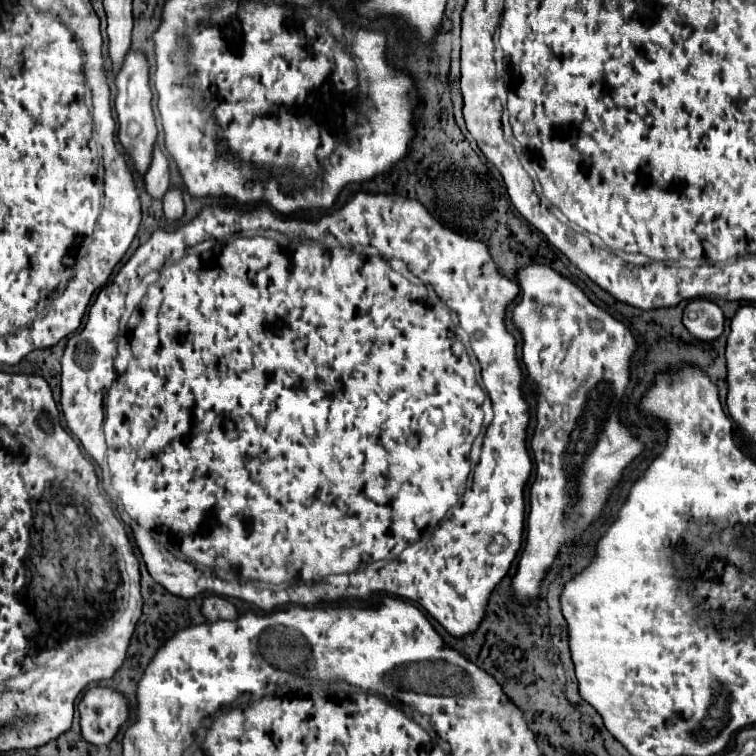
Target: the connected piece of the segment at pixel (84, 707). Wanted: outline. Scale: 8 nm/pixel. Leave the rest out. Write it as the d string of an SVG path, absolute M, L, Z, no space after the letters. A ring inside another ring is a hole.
M90 687L78 703L82 737L92 745L108 745L130 717L130 701L116 689Z

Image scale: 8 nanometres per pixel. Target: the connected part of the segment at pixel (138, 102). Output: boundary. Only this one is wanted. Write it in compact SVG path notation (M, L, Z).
M130 49L122 61L122 69L116 77L116 113L118 113L118 139L126 153L134 159L134 165L138 173L146 173L150 159L152 159L152 147L156 141L156 123L154 123L154 111L152 111L152 91L150 91L150 77L148 77L150 65L146 61L146 55L138 49Z

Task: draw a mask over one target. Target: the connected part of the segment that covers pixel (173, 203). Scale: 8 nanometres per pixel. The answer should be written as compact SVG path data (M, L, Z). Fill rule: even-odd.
M170 187L164 195L164 215L168 219L180 219L184 213L184 201L182 201L182 191Z

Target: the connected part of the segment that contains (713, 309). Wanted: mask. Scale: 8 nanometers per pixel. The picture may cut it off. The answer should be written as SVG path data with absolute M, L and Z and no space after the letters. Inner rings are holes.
M694 299L684 309L684 327L702 341L714 341L722 333L722 309L708 299Z

